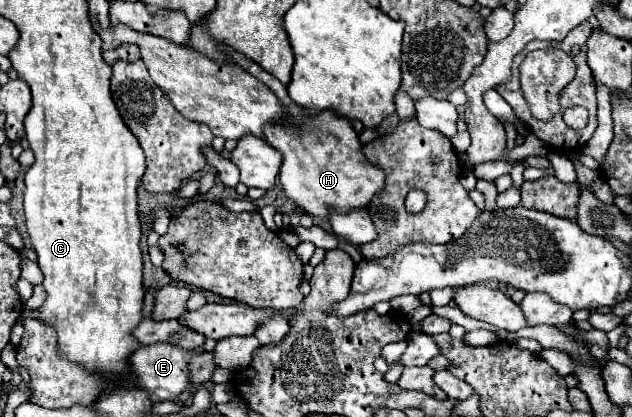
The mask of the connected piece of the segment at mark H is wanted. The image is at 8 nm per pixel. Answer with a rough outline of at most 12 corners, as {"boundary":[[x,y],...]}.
{"boundary":[[231,59],[295,113],[265,127],[279,181],[305,213],[367,209],[385,171],[367,161],[347,117],[313,117],[257,63]]}

